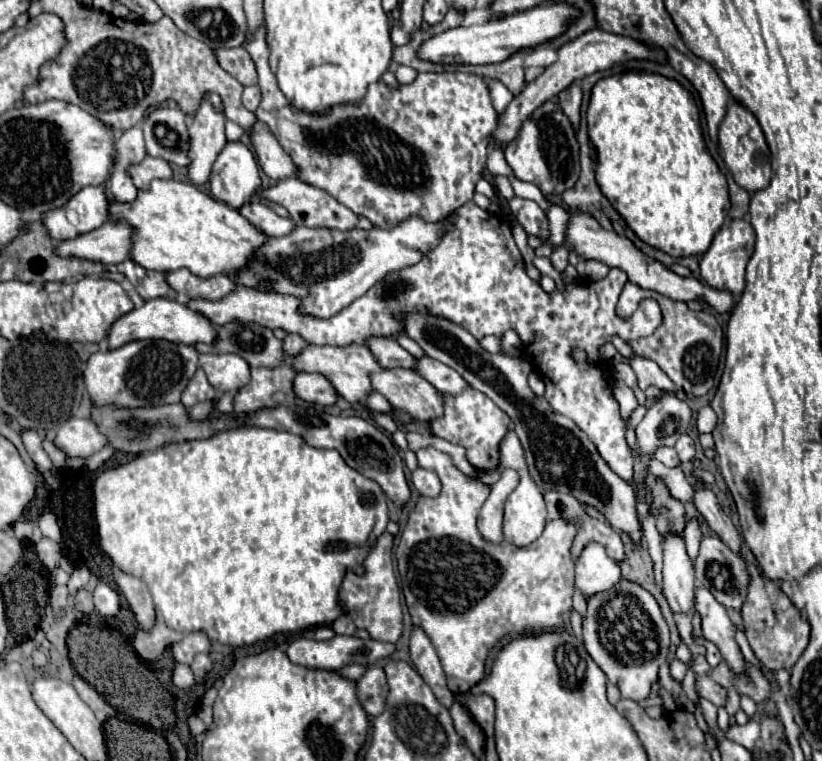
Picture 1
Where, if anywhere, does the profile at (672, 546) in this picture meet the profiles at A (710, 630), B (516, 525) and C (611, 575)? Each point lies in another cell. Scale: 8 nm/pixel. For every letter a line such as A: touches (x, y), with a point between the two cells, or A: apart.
A: touches (694, 597)
B: apart
C: apart

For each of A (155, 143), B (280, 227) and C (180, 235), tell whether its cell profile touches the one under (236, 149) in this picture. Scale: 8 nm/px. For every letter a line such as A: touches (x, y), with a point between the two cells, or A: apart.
A: apart
B: touches (246, 203)
C: touches (223, 202)

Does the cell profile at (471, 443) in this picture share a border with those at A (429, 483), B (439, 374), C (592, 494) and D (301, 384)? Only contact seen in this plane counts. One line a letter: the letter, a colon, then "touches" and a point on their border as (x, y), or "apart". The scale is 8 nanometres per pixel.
A: apart
B: touches (455, 394)
C: touches (491, 400)
D: apart

